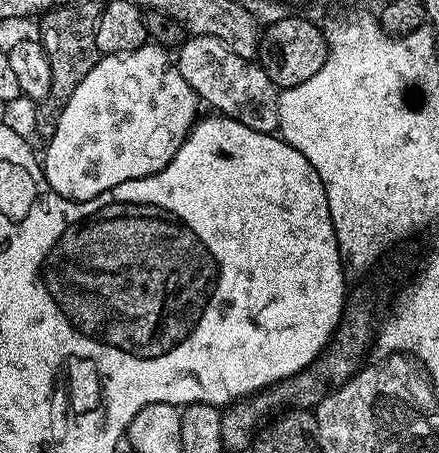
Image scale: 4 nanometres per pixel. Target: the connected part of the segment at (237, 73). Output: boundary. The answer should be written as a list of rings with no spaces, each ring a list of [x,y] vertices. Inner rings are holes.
[[[188,35],[177,49],[177,63],[181,78],[193,86],[200,101],[207,104],[220,116],[241,122],[249,130],[274,133],[279,127],[278,102],[280,89],[265,74],[265,70],[255,60],[241,58],[233,54],[225,42],[208,36]]]

